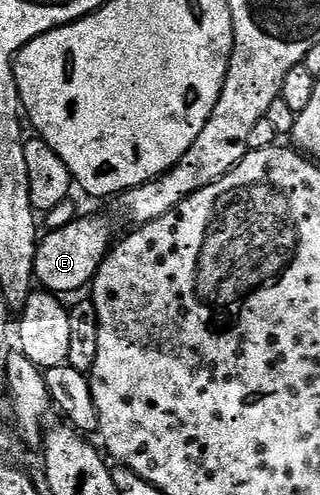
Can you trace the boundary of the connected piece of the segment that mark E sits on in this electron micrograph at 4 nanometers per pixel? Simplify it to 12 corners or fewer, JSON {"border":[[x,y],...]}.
{"border":[[78,217],[39,240],[34,280],[87,288],[111,248],[104,218]]}

